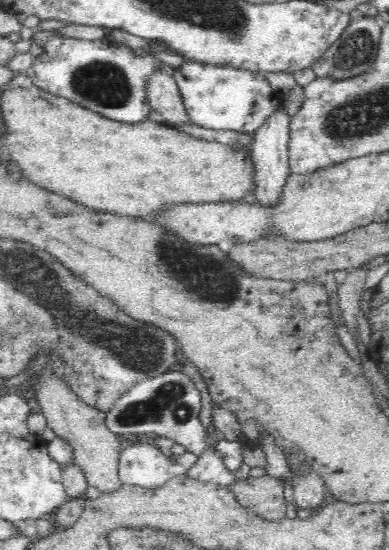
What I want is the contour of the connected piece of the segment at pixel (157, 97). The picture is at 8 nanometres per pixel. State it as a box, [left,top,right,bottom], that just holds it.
[146,71,187,124]

